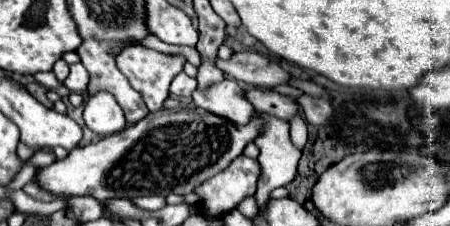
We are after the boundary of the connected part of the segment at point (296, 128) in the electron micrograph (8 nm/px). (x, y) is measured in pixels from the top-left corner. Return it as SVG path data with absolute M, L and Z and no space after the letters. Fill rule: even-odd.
M298 114L290 122L290 136L292 143L301 151L308 141L306 121Z

